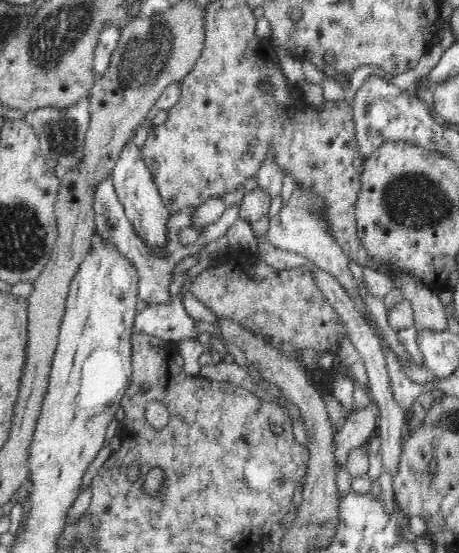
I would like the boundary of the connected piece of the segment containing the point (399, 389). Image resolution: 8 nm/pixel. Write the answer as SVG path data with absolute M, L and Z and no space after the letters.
M385 338L380 339L380 345L384 350L384 356L386 356L386 364L388 374L390 375L390 389L398 405L405 411L406 419L408 421L412 413L412 405L417 401L417 397L426 389L410 381L401 367L400 359L394 354L394 351L390 349L390 346L385 343Z

